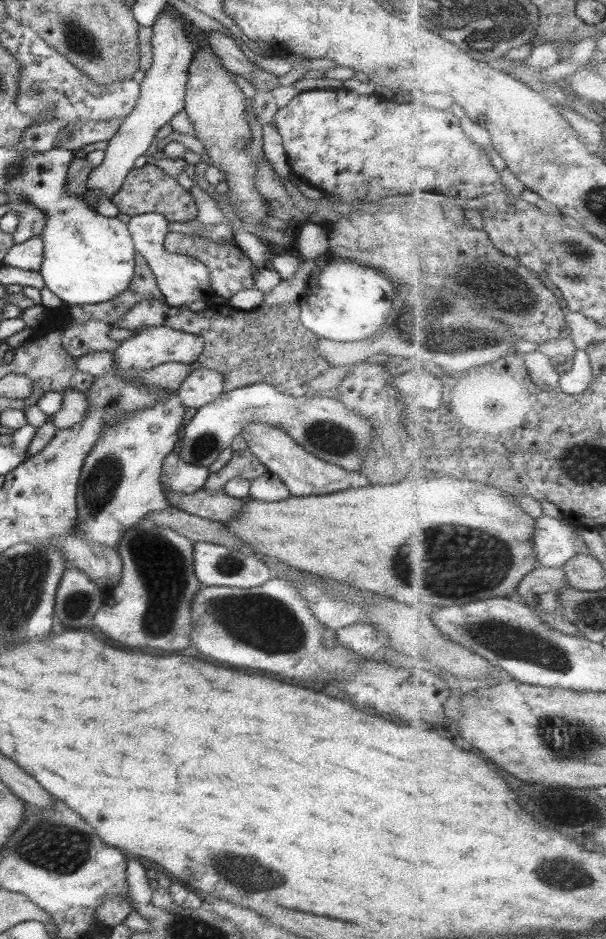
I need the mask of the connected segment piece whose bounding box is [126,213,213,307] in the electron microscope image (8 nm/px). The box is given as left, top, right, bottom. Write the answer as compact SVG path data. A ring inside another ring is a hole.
M159 213L136 214L129 218L126 227L128 234L134 244L134 252L139 253L145 259L147 266L155 275L156 285L164 296L163 302L170 307L186 305L206 298L212 297L210 287L209 269L198 260L187 255L167 252L163 246L163 236L168 232L170 222Z

